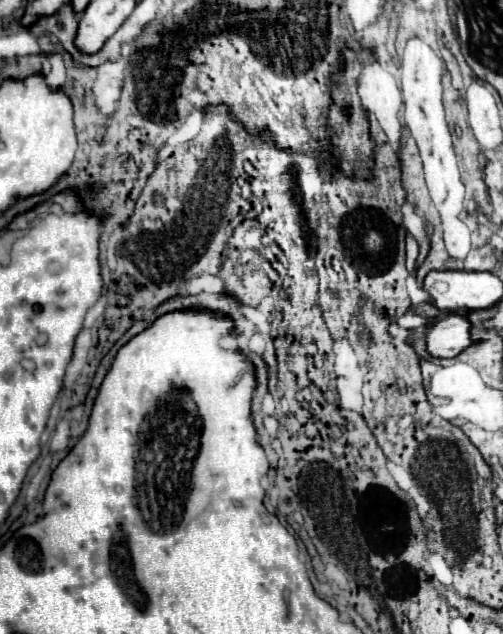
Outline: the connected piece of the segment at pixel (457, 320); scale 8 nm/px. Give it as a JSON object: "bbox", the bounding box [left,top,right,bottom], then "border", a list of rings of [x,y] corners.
{"bbox":[426,314,470,358],"border":[[[448,314],[428,326],[426,350],[432,358],[454,358],[470,344],[470,324],[464,316]]]}

